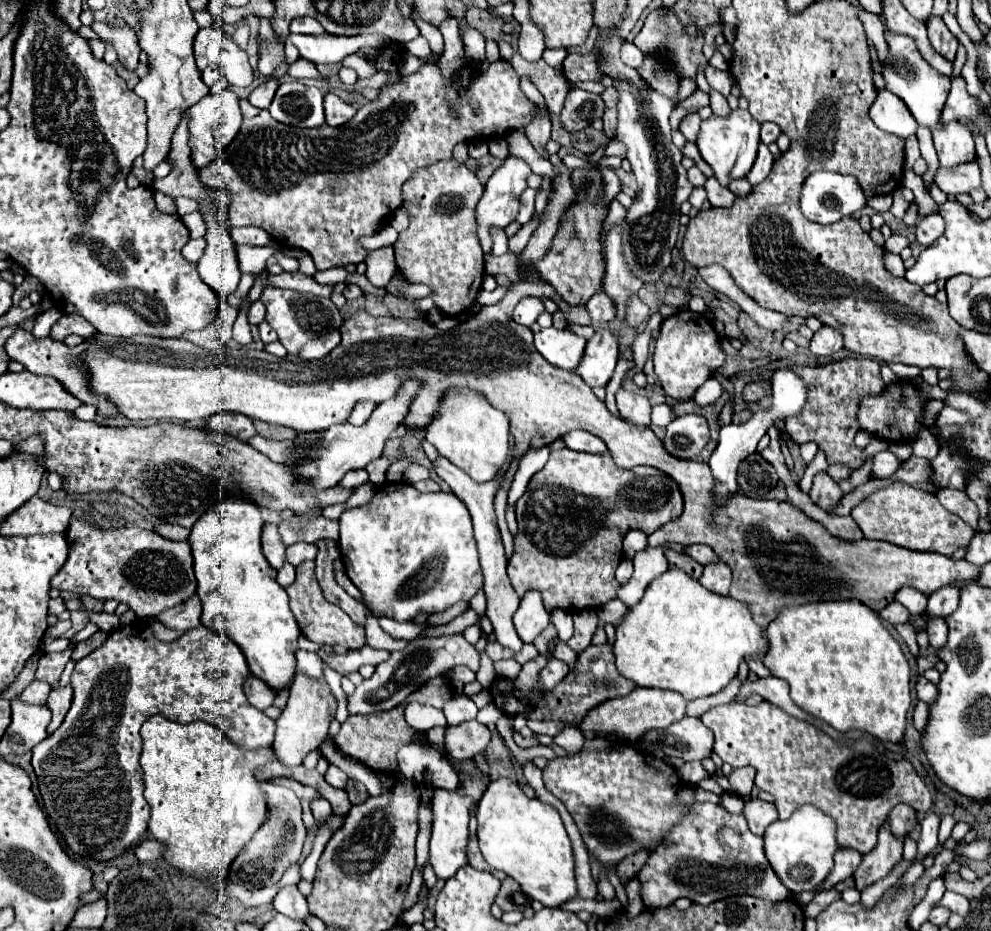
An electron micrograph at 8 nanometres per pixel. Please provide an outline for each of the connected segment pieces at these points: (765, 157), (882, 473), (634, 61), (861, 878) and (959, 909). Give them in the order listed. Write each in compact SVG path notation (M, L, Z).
M761 143L761 145L759 145L759 153L757 153L757 159L755 159L755 165L753 165L753 169L749 171L749 175L747 175L749 183L751 183L751 185L761 183L761 181L769 175L771 165L773 165L773 155L771 155L771 151L767 149L767 145Z
M881 451L881 453L875 455L873 473L875 473L877 479L879 479L879 477L887 477L887 475L895 473L899 465L901 465L901 463L897 461L897 457L895 457L891 451Z
M625 41L623 49L621 49L621 59L623 59L625 65L629 65L629 67L633 67L633 69L639 69L639 67L643 65L645 55L643 55L631 41Z
M883 823L883 827L879 829L877 847L871 849L867 855L863 855L863 861L853 875L855 883L857 883L857 891L863 891L865 887L887 877L889 871L901 859L903 859L903 841L895 839L889 831L889 825Z
M945 891L943 895L943 907L951 909L951 913L959 913L959 915L967 915L969 913L969 901L953 891Z

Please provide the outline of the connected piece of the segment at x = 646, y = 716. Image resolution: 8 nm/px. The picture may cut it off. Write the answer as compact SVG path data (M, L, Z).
M637 687L635 691L631 691L631 695L623 695L619 699L605 701L599 707L587 711L583 721L579 723L579 729L581 729L583 737L587 737L587 739L593 739L599 735L617 735L623 741L635 743L637 739L641 739L643 733L653 731L653 729L665 729L671 723L683 719L685 705L687 705L687 701L673 691Z

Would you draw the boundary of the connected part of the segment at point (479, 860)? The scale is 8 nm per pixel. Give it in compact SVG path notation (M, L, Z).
M471 837L469 839L469 849L467 849L467 857L469 857L469 865L473 867L473 869L479 869L479 871L489 871L489 873L493 873L495 877L501 877L501 881L507 877L505 873L503 875L499 875L499 873L495 873L487 863L485 863L485 859L483 859L483 855L481 855L481 851L479 851L479 847L477 847L477 837Z

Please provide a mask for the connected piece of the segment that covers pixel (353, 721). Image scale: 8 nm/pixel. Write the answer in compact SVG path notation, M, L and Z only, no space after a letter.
M401 703L399 707L393 707L391 711L381 711L371 715L349 715L349 719L341 725L341 731L335 737L337 747L345 755L351 755L353 759L361 761L373 771L391 771L401 777L397 767L397 749L401 749L407 743L425 743L425 733L411 731L411 727L405 723L403 709L405 709L405 703Z

